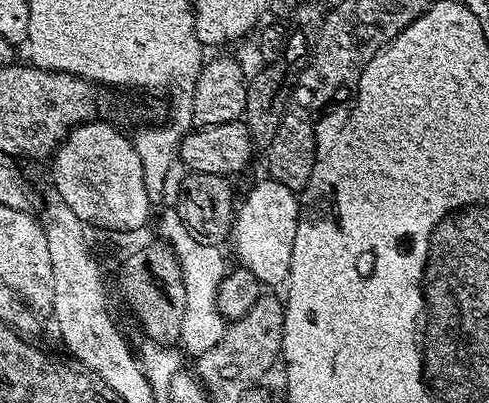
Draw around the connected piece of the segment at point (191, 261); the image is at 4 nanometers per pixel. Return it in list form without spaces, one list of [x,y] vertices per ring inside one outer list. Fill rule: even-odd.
[[[176,207],[165,209],[157,220],[158,237],[167,243],[178,256],[180,275],[185,285],[185,316],[182,320],[180,345],[192,357],[198,357],[221,341],[227,327],[226,319],[216,306],[217,288],[227,271],[227,264],[219,246],[197,240],[188,229]],[[184,346],[184,347],[183,347]]]

